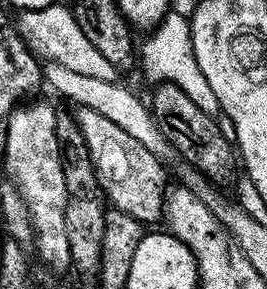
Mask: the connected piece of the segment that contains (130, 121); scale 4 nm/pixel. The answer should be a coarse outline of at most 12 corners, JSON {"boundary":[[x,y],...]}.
{"boundary":[[43,66],[48,87],[93,108],[159,159],[174,153],[146,101],[121,82]]}

